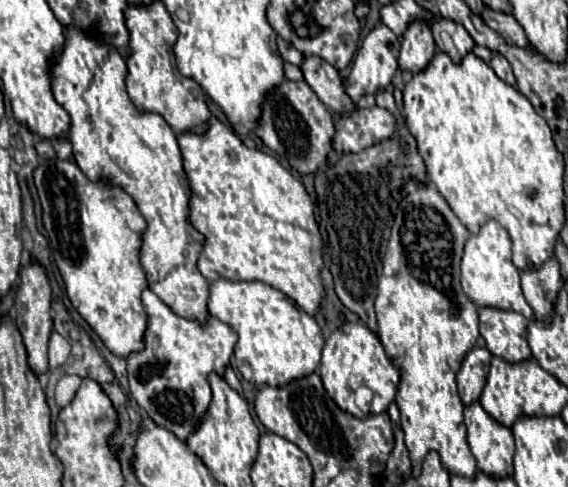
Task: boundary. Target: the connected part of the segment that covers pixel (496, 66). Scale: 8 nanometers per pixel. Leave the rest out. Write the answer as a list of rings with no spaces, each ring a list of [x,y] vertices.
[[[496,55],[496,57],[492,57],[492,61],[490,61],[490,67],[498,73],[498,77],[502,77],[506,83],[510,83],[510,85],[514,85],[514,75],[512,75],[512,67],[510,67],[510,63],[504,59],[504,57],[500,57],[500,55]]]

